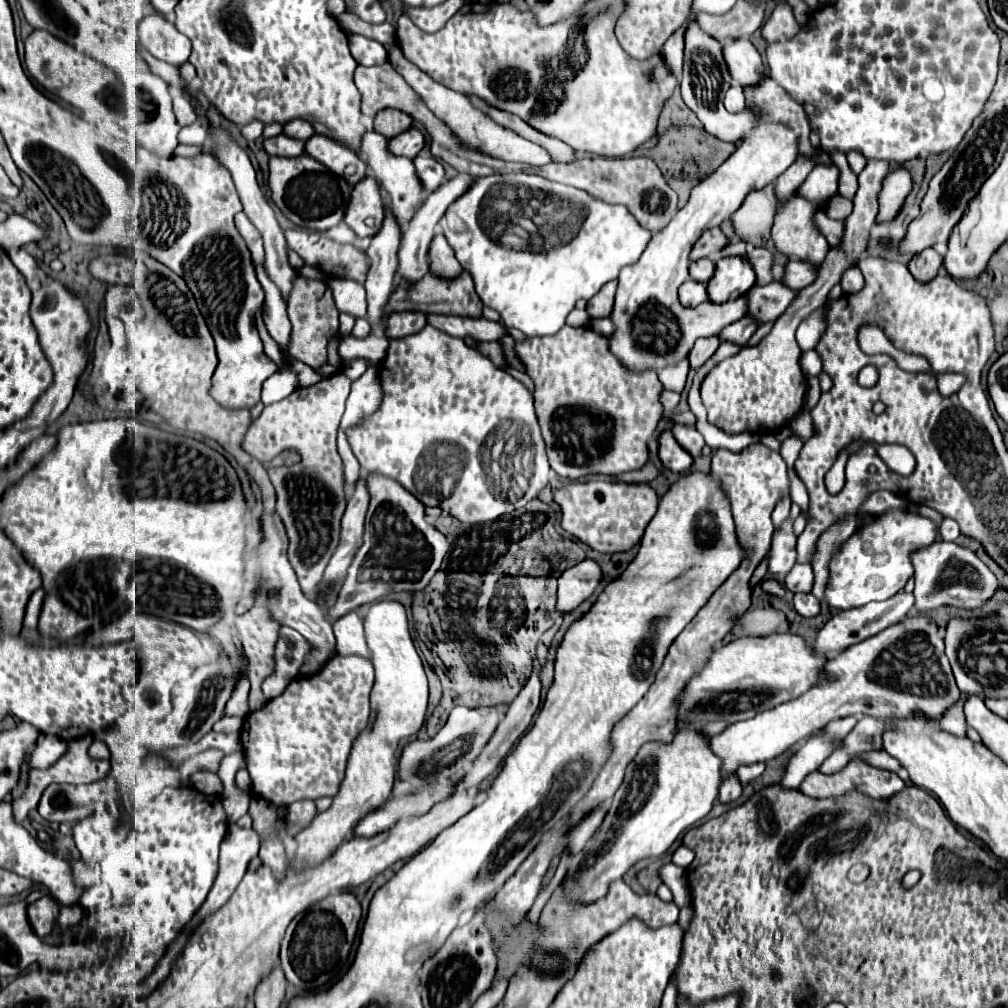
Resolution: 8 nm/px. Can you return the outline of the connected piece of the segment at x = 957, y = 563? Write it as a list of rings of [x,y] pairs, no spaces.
[[[936,541],[930,547],[924,547],[912,555],[914,563],[914,607],[920,615],[928,615],[942,605],[978,611],[996,591],[998,581],[994,573],[970,551],[956,543]]]

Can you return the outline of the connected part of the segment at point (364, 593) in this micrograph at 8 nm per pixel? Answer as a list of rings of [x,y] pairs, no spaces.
[[[366,473],[366,487],[370,489],[370,507],[366,513],[364,545],[358,549],[348,569],[334,611],[330,611],[332,621],[388,593],[422,591],[450,551],[446,537],[424,521],[424,505],[410,495],[410,491],[400,487],[394,479],[378,473]]]

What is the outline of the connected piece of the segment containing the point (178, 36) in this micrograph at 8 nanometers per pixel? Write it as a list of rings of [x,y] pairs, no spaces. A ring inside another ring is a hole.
[[[154,13],[142,19],[140,23],[140,43],[150,51],[154,57],[182,65],[188,61],[192,45],[186,35],[182,35],[174,23],[166,21],[164,15]]]

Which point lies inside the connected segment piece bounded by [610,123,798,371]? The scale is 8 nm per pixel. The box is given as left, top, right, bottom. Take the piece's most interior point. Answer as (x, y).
(652, 330)

